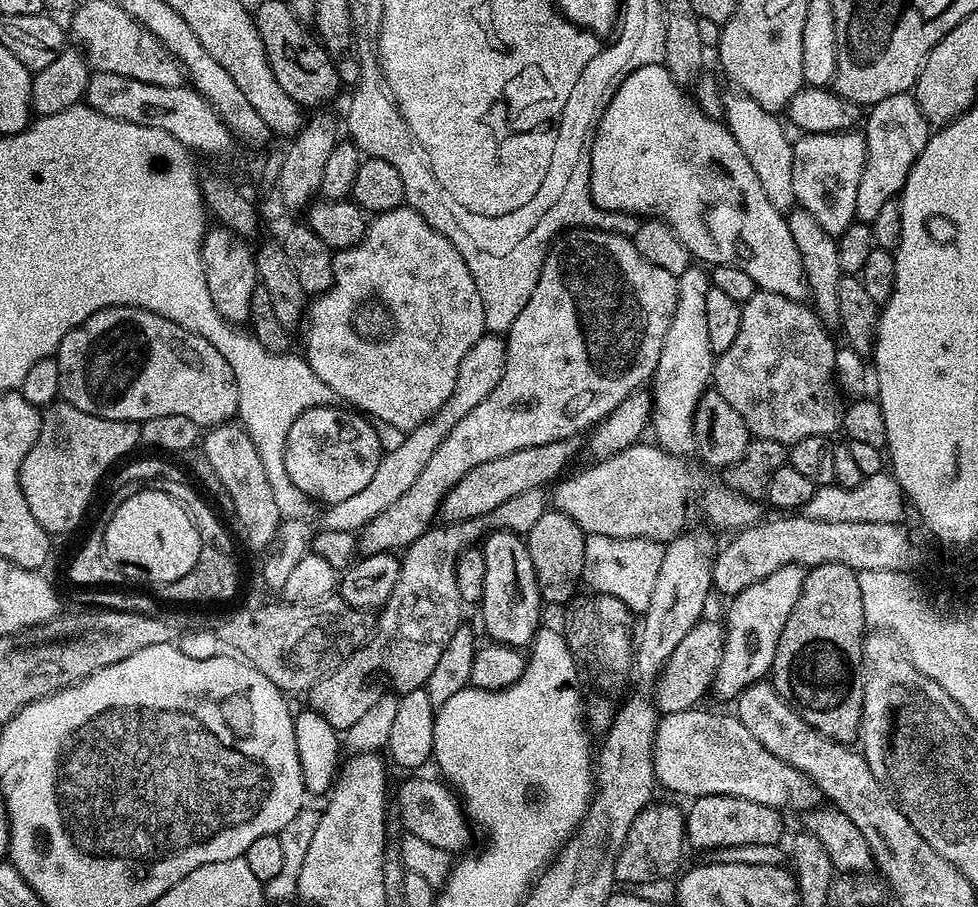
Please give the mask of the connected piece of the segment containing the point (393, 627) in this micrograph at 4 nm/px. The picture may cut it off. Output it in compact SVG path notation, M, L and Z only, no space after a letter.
M545 489L526 490L523 494L514 494L514 498L480 518L444 522L441 528L433 526L403 549L398 582L383 608L379 609L380 621L377 624L375 621L374 631L366 643L345 664L313 686L311 711L322 714L332 728L346 730L386 693L403 694L425 687L446 642L450 642L462 624L462 601L456 581L456 559L460 551L475 545L485 533L511 530L527 534L545 510Z

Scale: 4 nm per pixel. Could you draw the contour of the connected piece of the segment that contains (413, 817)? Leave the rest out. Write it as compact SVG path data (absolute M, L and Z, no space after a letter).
M408 780L397 792L395 789L395 811L396 808L400 811L405 833L422 838L422 842L430 842L430 846L438 846L450 854L463 853L463 848L472 840L473 829L453 789L447 783L436 780Z

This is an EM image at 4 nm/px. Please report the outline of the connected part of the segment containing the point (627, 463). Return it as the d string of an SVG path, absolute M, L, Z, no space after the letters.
M641 442L557 483L550 504L563 516L574 518L586 534L667 542L689 527L688 503L700 476L688 463L685 457L670 454L655 442Z

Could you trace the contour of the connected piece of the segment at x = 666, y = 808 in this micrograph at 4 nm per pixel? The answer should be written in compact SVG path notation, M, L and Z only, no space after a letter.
M653 802L642 809L638 818L634 818L630 834L626 834L626 842L616 859L617 881L621 885L629 886L675 877L681 871L680 863L684 860L684 848L686 849L685 813L681 809L679 812L672 804Z

